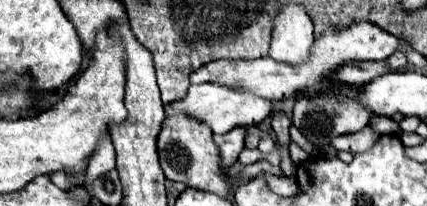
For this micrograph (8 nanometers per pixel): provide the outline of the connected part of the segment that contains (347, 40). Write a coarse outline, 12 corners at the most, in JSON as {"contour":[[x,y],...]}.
{"contour":[[357,21],[325,31],[305,65],[219,59],[191,83],[291,99],[347,61],[383,61],[401,39]]}

